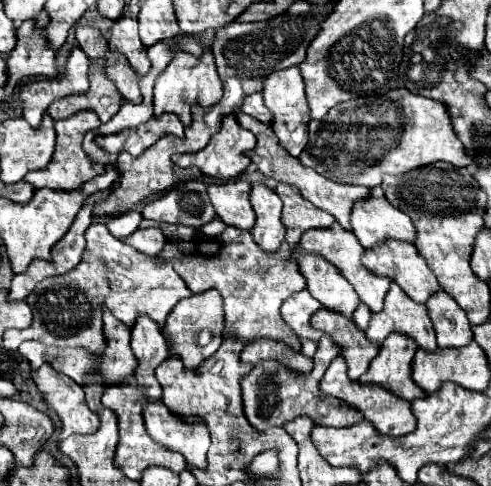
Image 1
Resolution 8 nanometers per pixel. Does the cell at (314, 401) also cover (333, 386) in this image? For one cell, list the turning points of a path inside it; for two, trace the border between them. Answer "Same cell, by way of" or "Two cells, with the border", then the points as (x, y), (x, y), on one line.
Two cells, with the border (338, 356), (325, 371), (319, 383), (319, 391), (321, 395), (344, 401), (349, 407), (362, 413), (364, 420)

